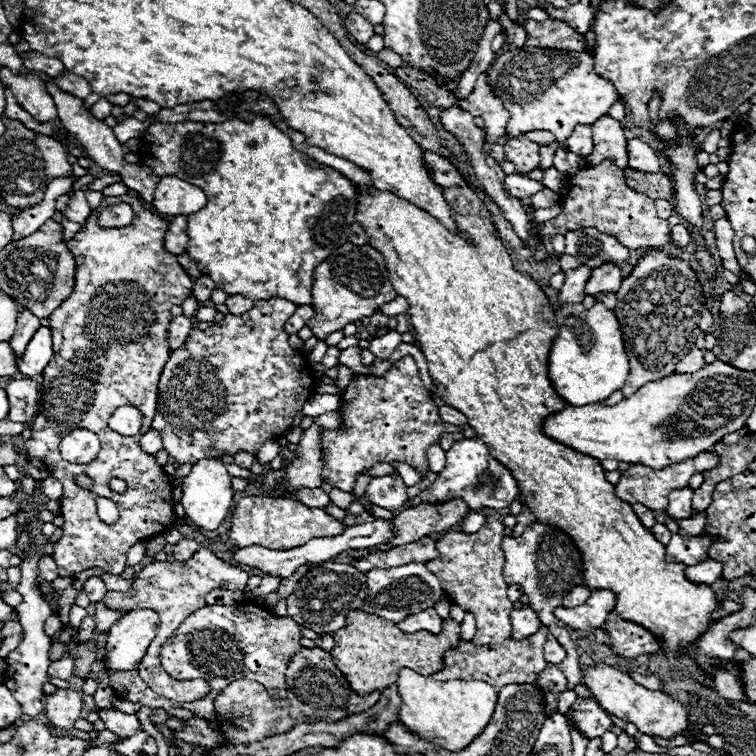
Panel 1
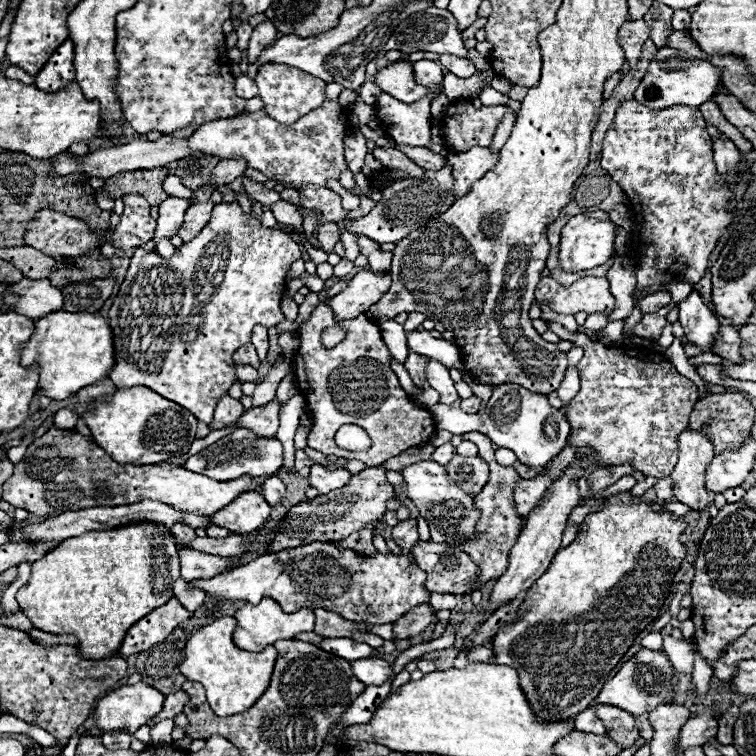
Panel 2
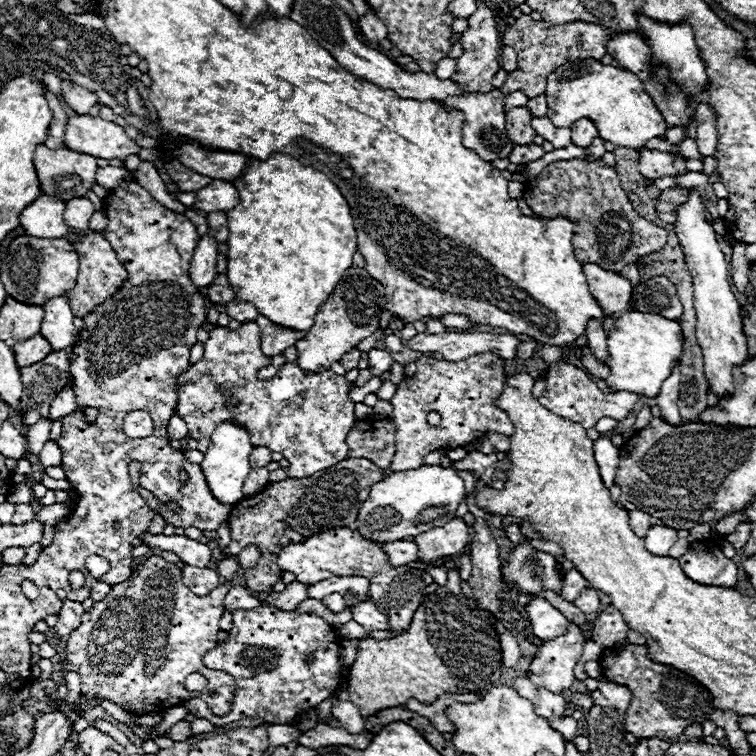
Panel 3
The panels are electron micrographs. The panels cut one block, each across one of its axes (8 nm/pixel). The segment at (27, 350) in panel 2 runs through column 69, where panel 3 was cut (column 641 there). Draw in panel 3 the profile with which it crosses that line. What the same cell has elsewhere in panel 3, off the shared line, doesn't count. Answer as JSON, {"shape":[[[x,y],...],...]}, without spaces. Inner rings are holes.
{"shape":[[[624,312],[608,334],[608,350],[610,352],[606,362],[610,376],[606,380],[606,386],[612,390],[634,392],[642,398],[656,398],[674,364],[680,364],[682,360],[682,330],[676,320],[668,320],[658,314]]]}

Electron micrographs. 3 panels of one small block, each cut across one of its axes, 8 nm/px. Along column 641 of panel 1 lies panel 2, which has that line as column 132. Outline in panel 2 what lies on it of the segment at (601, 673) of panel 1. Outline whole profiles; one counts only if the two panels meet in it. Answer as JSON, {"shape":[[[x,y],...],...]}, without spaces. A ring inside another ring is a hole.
{"shape":[[[138,682],[134,686],[126,684],[126,686],[120,686],[112,692],[108,692],[98,704],[96,704],[96,710],[94,710],[94,720],[98,724],[98,728],[102,732],[112,732],[112,730],[124,730],[124,732],[134,732],[138,730],[140,726],[144,726],[152,716],[156,716],[160,710],[162,710],[162,704],[164,704],[164,694],[160,694],[156,688],[148,686],[146,682]]]}

